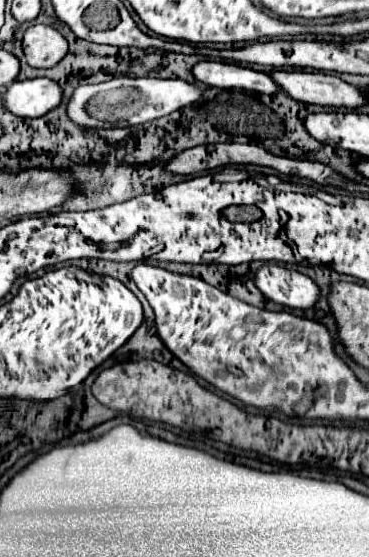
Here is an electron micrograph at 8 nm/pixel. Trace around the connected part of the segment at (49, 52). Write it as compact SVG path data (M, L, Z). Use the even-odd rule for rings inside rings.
M33 25L25 31L23 51L31 67L55 67L67 55L67 39L49 25Z

